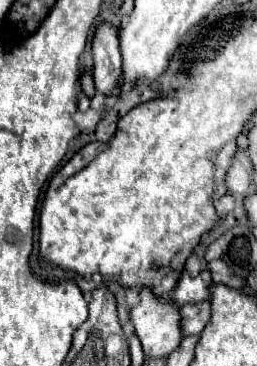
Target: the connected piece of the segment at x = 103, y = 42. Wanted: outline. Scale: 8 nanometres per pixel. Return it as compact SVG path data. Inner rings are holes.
M102 23L92 39L94 55L94 83L96 89L104 95L118 93L118 81L122 73L122 57L118 49L118 31L110 23Z

